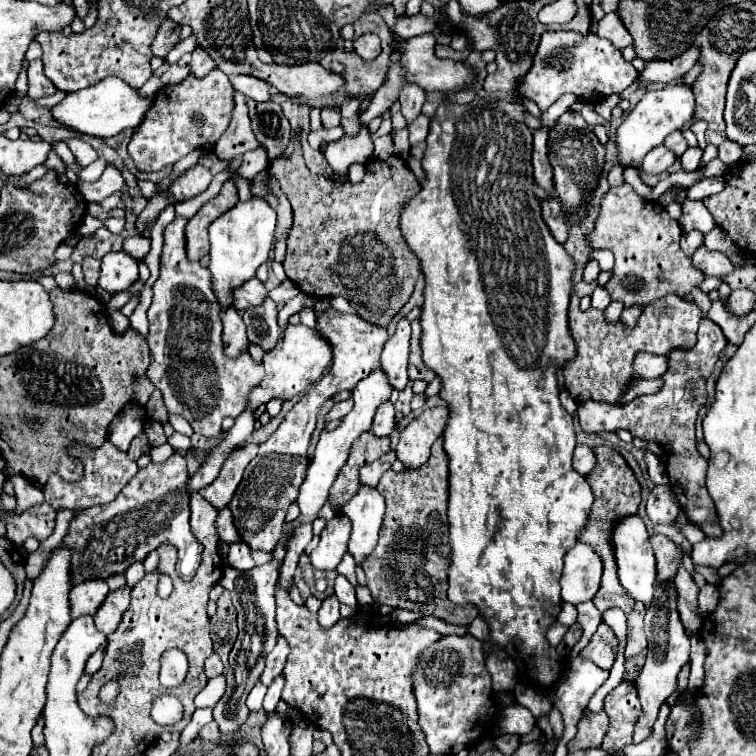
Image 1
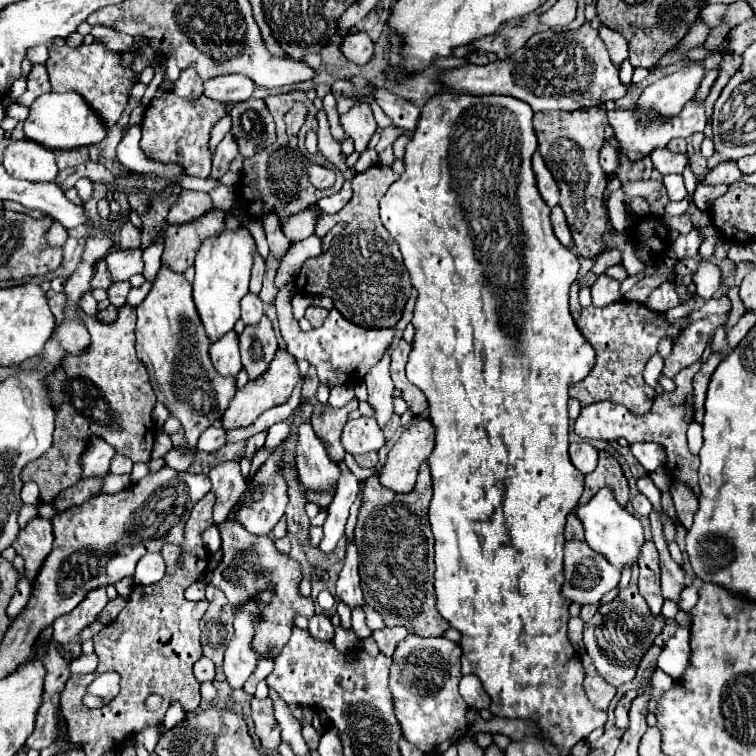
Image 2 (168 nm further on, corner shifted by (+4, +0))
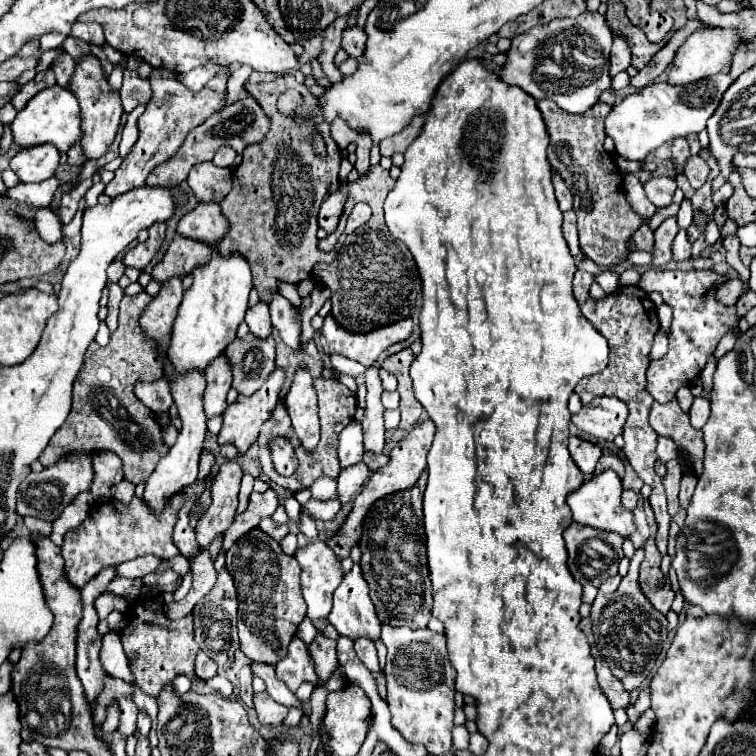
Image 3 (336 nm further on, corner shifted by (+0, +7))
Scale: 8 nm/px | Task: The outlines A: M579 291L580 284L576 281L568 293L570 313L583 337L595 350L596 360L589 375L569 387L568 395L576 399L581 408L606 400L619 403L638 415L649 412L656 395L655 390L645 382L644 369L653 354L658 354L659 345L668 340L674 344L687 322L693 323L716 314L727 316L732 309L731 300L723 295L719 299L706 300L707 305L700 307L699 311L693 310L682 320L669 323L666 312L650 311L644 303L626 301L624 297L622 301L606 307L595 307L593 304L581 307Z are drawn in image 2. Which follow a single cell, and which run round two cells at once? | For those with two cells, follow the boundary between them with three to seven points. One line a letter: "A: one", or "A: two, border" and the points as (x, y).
A: one

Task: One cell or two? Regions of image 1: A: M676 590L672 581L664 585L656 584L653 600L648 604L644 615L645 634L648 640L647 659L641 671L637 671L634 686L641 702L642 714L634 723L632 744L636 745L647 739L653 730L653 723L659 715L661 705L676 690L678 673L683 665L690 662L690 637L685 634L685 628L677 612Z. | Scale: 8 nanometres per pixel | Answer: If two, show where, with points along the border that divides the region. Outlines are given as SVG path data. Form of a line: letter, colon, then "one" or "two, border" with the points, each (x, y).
A: one

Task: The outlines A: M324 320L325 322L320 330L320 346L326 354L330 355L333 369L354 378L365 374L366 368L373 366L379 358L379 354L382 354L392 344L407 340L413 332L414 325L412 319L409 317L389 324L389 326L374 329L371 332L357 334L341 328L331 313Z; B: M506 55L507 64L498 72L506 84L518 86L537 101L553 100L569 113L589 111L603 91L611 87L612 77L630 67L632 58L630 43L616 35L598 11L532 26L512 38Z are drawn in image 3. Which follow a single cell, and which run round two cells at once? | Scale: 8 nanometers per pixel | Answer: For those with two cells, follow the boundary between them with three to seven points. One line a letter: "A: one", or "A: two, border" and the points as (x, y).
A: two, border (330, 355), (334, 352), (341, 353), (356, 359), (366, 367)
B: two, border (615, 34), (612, 37), (609, 51), (608, 74), (611, 77)

